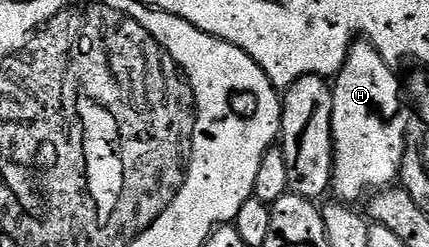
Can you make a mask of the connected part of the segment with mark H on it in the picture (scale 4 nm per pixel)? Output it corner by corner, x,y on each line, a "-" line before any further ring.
359,37
354,40
347,54
347,59
338,75
334,76
331,92
333,93
333,121
331,132
335,142
335,165
333,168
333,191
342,202
358,204
358,199
366,200
380,191
386,191
391,183
400,178
403,165
409,155
407,150
407,130
413,123
413,111
405,102
405,87
395,76
395,71
388,60
381,57
368,39

